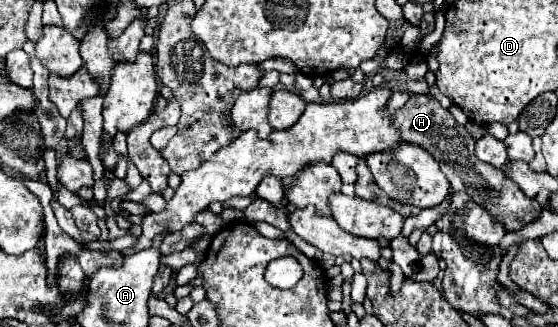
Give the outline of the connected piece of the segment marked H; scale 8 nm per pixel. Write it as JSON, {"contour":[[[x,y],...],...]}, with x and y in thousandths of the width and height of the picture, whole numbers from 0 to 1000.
{"contour":[[[738,287],[735,306],[706,349],[706,385],[717,398],[720,422],[735,440],[756,446],[763,465],[771,465],[785,495],[789,520],[799,532],[799,544],[810,563],[810,581],[832,581],[839,599],[871,636],[878,661],[885,661],[910,709],[932,703],[943,685],[968,667],[968,624],[961,612],[950,612],[939,599],[939,587],[910,550],[900,520],[882,514],[871,495],[860,495],[849,471],[849,428],[839,416],[835,391],[824,385],[810,349],[789,324],[789,312],[774,287]]]}

